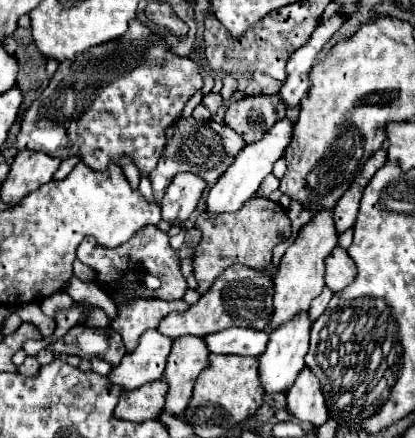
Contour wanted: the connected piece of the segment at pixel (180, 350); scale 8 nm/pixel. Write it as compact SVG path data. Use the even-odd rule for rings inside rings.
M178 337L172 345L168 365L164 371L164 381L170 385L166 395L164 411L170 415L182 415L190 403L190 395L196 377L206 369L210 349L204 337Z

